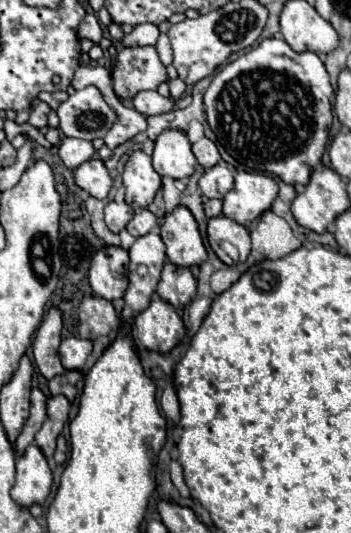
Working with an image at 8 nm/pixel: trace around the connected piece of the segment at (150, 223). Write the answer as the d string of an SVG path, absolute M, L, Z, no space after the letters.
M145 208L145 210L135 212L133 220L127 224L127 232L133 234L135 238L139 238L143 234L149 234L155 226L157 226L157 216Z

